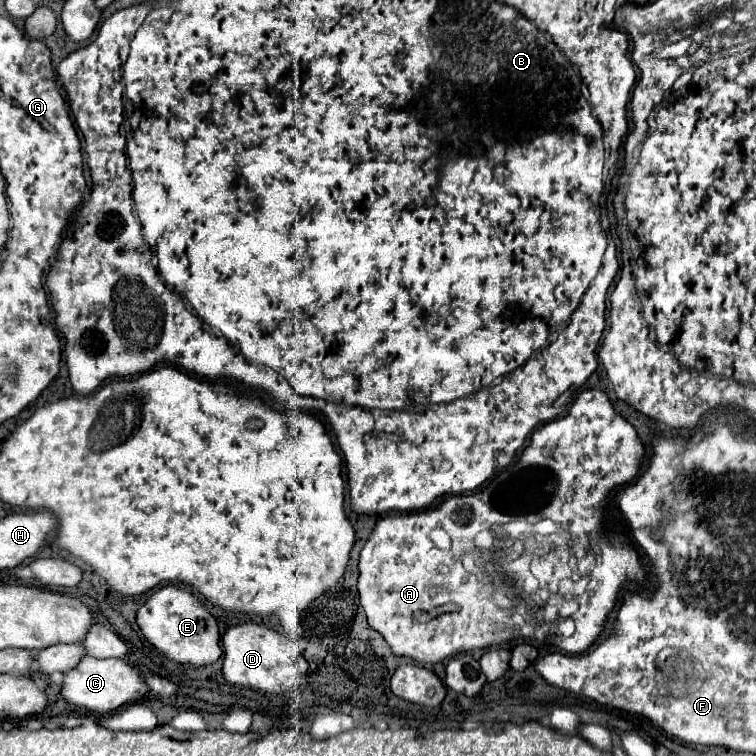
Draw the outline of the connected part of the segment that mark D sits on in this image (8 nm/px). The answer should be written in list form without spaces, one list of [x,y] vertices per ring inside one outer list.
[[[258,624],[232,626],[222,638],[222,648],[224,648],[222,672],[230,684],[278,694],[297,689],[304,681],[308,670],[308,662],[294,640]]]

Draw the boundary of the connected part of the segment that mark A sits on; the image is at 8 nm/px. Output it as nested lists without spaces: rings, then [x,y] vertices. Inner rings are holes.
[[[584,390],[584,392],[582,392],[576,400],[574,400],[574,404],[572,404],[570,412],[568,412],[564,418],[552,420],[552,422],[544,424],[542,428],[538,428],[538,430],[532,434],[530,446],[522,452],[520,460],[516,460],[514,464],[510,464],[508,468],[504,468],[502,472],[498,472],[498,474],[496,474],[496,476],[494,476],[494,478],[486,484],[486,488],[484,488],[484,490],[478,490],[478,492],[472,492],[472,494],[448,496],[448,498],[444,498],[444,500],[440,502],[440,506],[436,506],[436,508],[428,508],[428,510],[424,510],[424,512],[410,512],[410,514],[392,514],[392,516],[382,518],[382,520],[376,524],[376,528],[374,528],[372,536],[368,538],[368,542],[364,544],[364,548],[362,548],[362,552],[360,552],[360,562],[358,562],[358,568],[360,568],[360,578],[358,578],[358,594],[360,594],[360,604],[362,604],[362,608],[364,608],[366,616],[368,616],[368,624],[384,636],[384,640],[390,644],[390,648],[392,648],[396,654],[400,654],[400,656],[410,656],[410,658],[414,658],[414,660],[418,660],[418,662],[424,662],[424,664],[434,664],[434,662],[440,662],[440,660],[444,660],[444,658],[448,658],[448,656],[454,656],[456,652],[468,652],[468,650],[476,650],[476,648],[490,648],[490,646],[494,646],[494,644],[504,644],[504,642],[516,640],[516,638],[518,638],[518,634],[520,634],[520,622],[522,622],[526,628],[530,626],[530,632],[536,632],[537,612],[531,610],[532,612],[530,614],[530,612],[528,612],[528,608],[520,608],[520,610],[518,610],[518,606],[514,606],[514,604],[512,604],[512,600],[506,600],[506,596],[492,596],[492,592],[494,592],[494,585],[491,582],[487,582],[485,585],[484,582],[480,580],[479,583],[476,583],[476,580],[468,580],[470,578],[470,574],[462,568],[460,558],[462,558],[466,552],[470,552],[470,550],[472,550],[476,534],[482,532],[483,530],[490,529],[490,527],[494,524],[512,522],[512,520],[516,520],[516,518],[524,518],[524,520],[528,520],[528,522],[538,522],[538,520],[542,520],[542,518],[548,518],[562,524],[562,526],[570,532],[570,536],[572,536],[572,543],[570,539],[567,537],[565,538],[560,534],[554,533],[550,535],[539,535],[537,533],[532,533],[528,534],[528,536],[532,535],[534,537],[528,537],[525,541],[526,543],[512,542],[512,545],[511,541],[508,541],[508,550],[510,548],[510,550],[512,549],[515,551],[515,547],[518,547],[516,544],[520,544],[520,550],[517,551],[517,554],[516,552],[514,554],[509,554],[508,560],[510,561],[505,560],[504,553],[502,555],[500,554],[499,557],[496,556],[494,561],[500,566],[501,560],[503,560],[503,562],[511,562],[522,557],[524,557],[524,561],[527,560],[527,562],[531,562],[529,594],[533,595],[536,593],[535,582],[537,582],[537,579],[540,581],[541,586],[547,586],[551,592],[551,597],[545,601],[545,604],[543,603],[542,608],[544,610],[544,614],[538,627],[543,634],[546,634],[546,640],[548,640],[550,644],[558,646],[560,650],[564,650],[564,652],[568,652],[568,654],[580,654],[580,652],[584,652],[586,648],[590,648],[590,644],[592,644],[592,642],[598,638],[598,634],[602,632],[604,620],[606,620],[608,612],[612,610],[612,606],[614,606],[614,602],[616,602],[618,592],[622,590],[622,586],[624,586],[628,580],[634,580],[634,582],[638,582],[638,584],[642,584],[642,582],[644,582],[644,568],[642,568],[642,564],[640,564],[640,558],[638,558],[636,550],[628,544],[628,538],[626,538],[626,536],[622,536],[620,532],[614,532],[614,536],[606,536],[606,534],[602,534],[602,512],[604,512],[604,504],[606,504],[606,500],[608,500],[608,494],[610,494],[614,488],[621,487],[621,485],[626,484],[626,482],[630,482],[630,480],[638,474],[638,470],[640,470],[640,462],[642,462],[642,456],[644,456],[644,444],[640,442],[640,438],[638,438],[638,434],[636,434],[634,426],[632,426],[632,424],[628,424],[628,422],[626,422],[620,414],[616,414],[616,412],[614,412],[614,408],[612,408],[612,404],[610,404],[608,396],[606,396],[602,390]],[[550,472],[554,472],[554,500],[550,500]],[[558,542],[559,547],[556,549],[551,548],[551,545],[556,545]],[[572,548],[574,548],[576,557],[578,558],[578,573],[574,573],[569,566],[570,556],[572,556]],[[580,573],[581,575],[588,575],[590,577],[588,588],[586,588],[587,583],[579,583],[583,582],[578,581],[580,579]],[[565,578],[570,578],[574,581],[563,580]],[[569,584],[581,584],[581,595],[580,589],[578,589],[578,593],[570,595],[567,587]],[[560,596],[572,596],[572,598],[576,598],[578,602],[582,598],[582,602],[578,605],[578,612],[574,612],[572,616],[561,616],[564,618],[570,617],[574,620],[574,622],[576,622],[576,632],[574,632],[570,638],[564,638],[564,636],[556,634],[556,626],[554,624],[556,620],[546,620],[546,616],[548,616],[548,612],[550,612],[550,606],[554,606],[554,604],[560,600]]]

